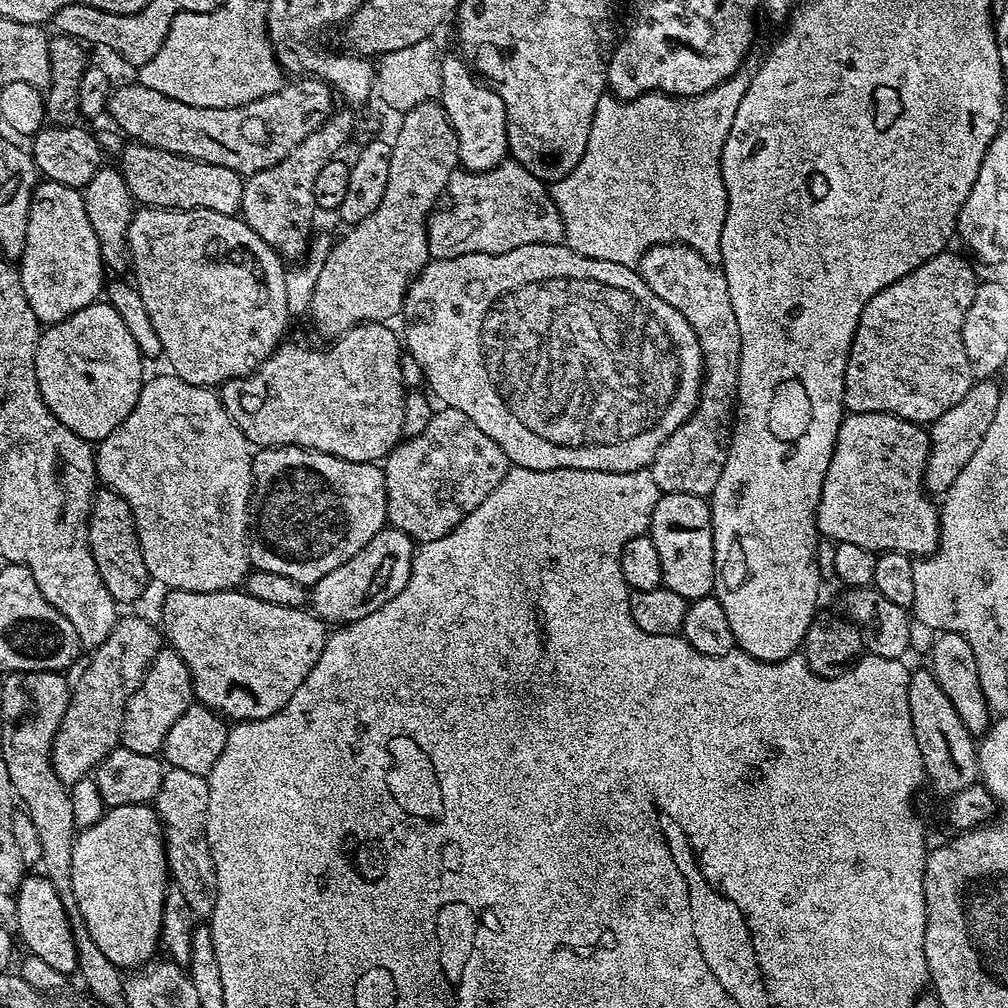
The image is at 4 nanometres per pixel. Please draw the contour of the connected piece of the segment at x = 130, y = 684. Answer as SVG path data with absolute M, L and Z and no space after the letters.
M135 614L119 617L114 630L110 630L110 638L101 640L91 653L88 669L71 685L66 714L52 743L54 774L65 786L78 783L87 772L95 773L96 767L120 744L126 706L162 647L162 632L158 629L155 623Z

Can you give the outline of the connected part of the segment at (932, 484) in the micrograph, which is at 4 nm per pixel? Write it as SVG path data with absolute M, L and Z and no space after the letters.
M995 379L976 380L958 406L950 406L942 418L932 423L928 432L928 461L924 471L924 487L929 493L943 494L954 486L954 478L962 474L962 466L966 466L966 462L974 458L978 446L982 446L982 438L986 438L986 430L990 430L990 422L994 422L994 410L998 410L999 401L1000 384Z

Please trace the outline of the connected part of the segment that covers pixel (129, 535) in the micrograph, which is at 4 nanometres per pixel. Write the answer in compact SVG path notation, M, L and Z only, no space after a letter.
M100 490L93 495L92 512L88 515L88 545L98 566L98 574L102 574L102 582L106 582L106 590L110 590L117 605L132 606L146 589L150 577L142 558L132 511L118 493Z

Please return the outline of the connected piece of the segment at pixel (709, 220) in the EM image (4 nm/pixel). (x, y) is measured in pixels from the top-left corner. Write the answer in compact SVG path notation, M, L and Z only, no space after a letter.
M741 70L730 79L723 80L718 87L707 92L705 96L693 96L685 100L663 92L643 92L641 96L633 100L619 100L617 96L611 94L605 94L602 98L598 98L598 106L594 110L594 122L590 126L590 138L586 142L586 150L582 154L578 166L574 166L574 170L570 170L570 174L566 174L566 178L555 181L550 188L554 202L558 206L558 214L562 214L563 243L586 258L636 266L639 265L642 254L652 245L679 242L686 245L687 248L693 248L698 254L702 254L702 258L706 258L706 262L719 265L722 226L726 222L726 210L728 209L726 186L722 182L722 166L720 165L722 146L726 142L726 134L730 134L730 126L734 126L734 114L738 114L738 105L742 102L746 90L750 90L751 81L752 72Z

